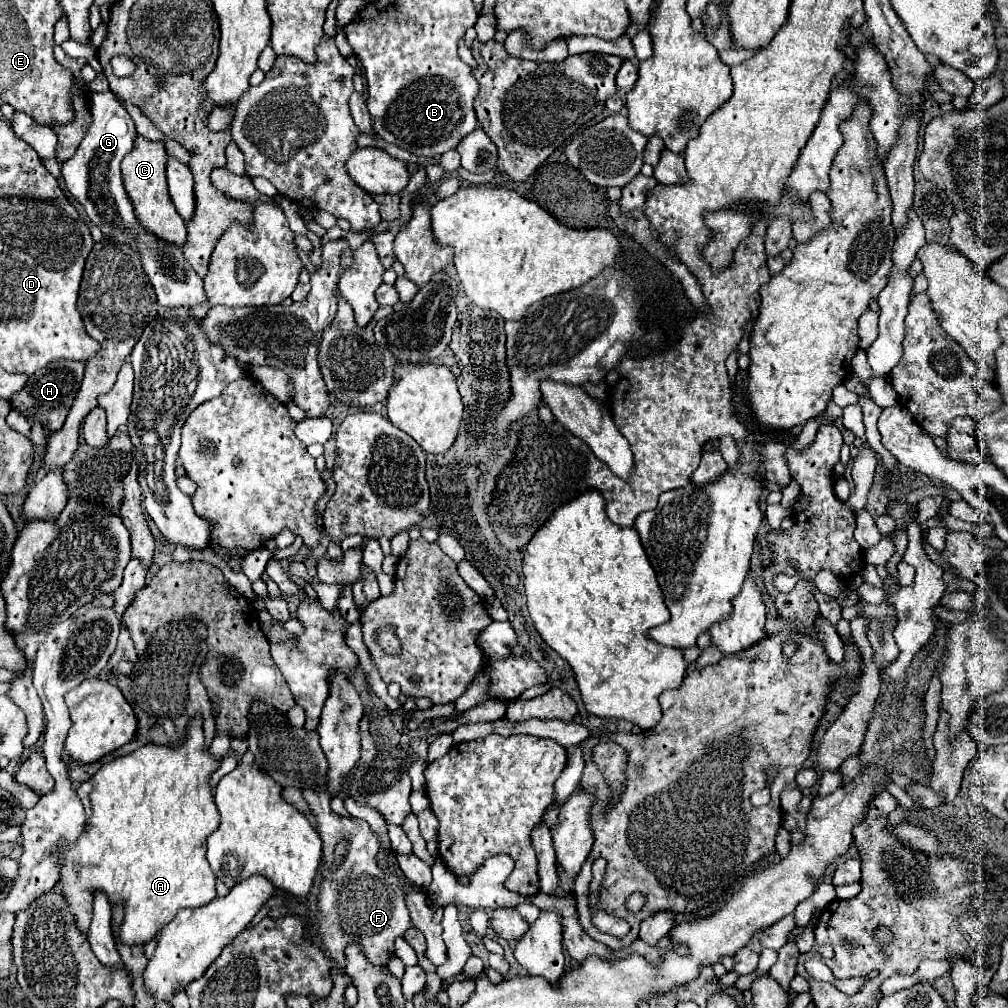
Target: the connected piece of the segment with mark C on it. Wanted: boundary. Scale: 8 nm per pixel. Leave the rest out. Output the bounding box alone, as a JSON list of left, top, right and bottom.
[122,135,186,247]

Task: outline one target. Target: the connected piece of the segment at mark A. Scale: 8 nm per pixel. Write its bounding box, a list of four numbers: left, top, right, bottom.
[58,717,220,947]

